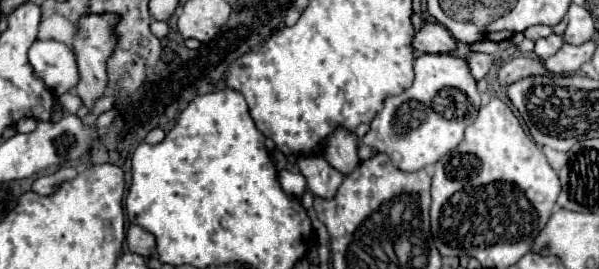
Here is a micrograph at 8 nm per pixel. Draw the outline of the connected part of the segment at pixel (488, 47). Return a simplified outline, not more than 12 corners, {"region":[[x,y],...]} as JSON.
{"region":[[482,39],[470,46],[472,52],[494,54],[498,43]]}

